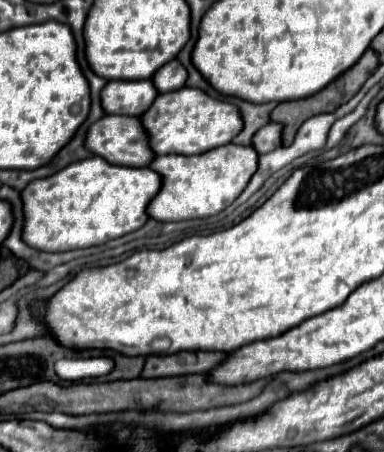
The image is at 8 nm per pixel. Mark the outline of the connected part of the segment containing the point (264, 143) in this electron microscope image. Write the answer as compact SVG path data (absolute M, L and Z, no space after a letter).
M268 123L262 129L258 129L256 135L252 137L252 147L254 151L258 151L258 155L270 153L280 145L282 145L282 125L280 123Z

